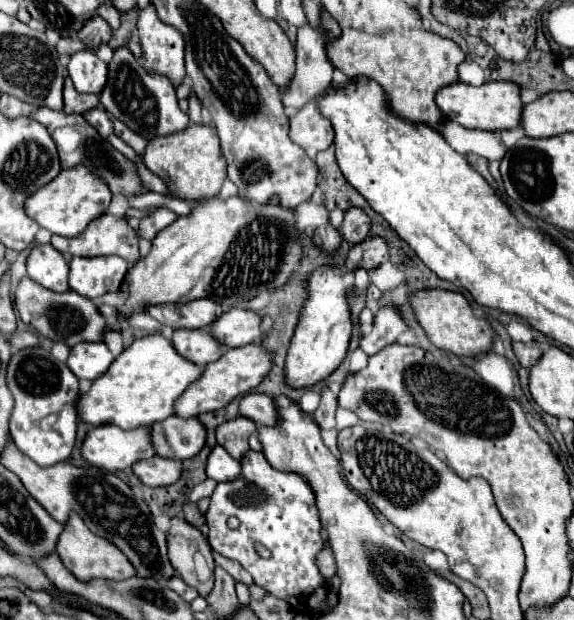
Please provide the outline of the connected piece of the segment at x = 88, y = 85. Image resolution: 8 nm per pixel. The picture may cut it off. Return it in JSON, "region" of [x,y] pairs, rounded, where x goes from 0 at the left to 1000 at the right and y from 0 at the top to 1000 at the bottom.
{"region":[[[134,84],[124,90],[120,126],[141,152],[176,152],[186,132],[186,103],[176,100],[162,84]]]}

